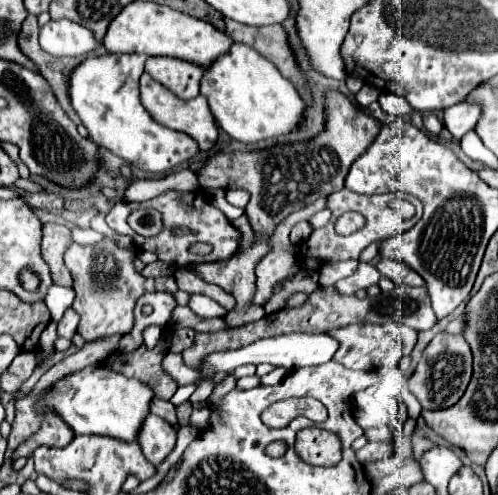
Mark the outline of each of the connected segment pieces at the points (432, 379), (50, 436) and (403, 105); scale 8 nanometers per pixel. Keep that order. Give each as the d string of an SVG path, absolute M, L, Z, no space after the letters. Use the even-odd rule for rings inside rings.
M444 332L436 334L432 342L426 346L412 378L410 378L410 392L418 398L424 410L440 410L454 406L472 376L472 352L468 342L462 336L448 336Z
M48 412L48 416L44 416L42 426L36 434L32 434L28 440L24 440L12 454L12 460L20 458L20 456L30 456L34 452L34 448L38 446L54 446L54 448L62 448L68 442L72 442L74 438L74 430L56 414L56 412Z
M382 92L380 98L378 98L378 102L380 102L380 106L382 106L384 112L394 114L394 116L404 116L404 114L412 112L410 104L402 96L392 94L392 92Z

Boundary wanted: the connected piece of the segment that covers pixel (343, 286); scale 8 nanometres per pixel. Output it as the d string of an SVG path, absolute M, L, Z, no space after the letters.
M360 260L356 272L354 272L352 276L336 282L336 288L338 288L338 292L342 292L342 294L354 294L354 292L360 290L360 288L368 288L368 286L372 286L372 284L378 284L380 276L382 276L382 274L378 272L376 264Z

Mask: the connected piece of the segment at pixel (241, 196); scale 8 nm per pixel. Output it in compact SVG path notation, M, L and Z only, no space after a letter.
M228 190L226 192L226 200L232 204L232 206L236 206L236 208L246 208L246 204L248 204L248 194L246 192L242 192L242 190Z

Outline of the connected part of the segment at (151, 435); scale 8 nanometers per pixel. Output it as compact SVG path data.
M150 414L138 436L138 442L140 442L142 452L148 458L148 462L152 462L154 466L162 464L164 458L174 450L176 434L178 434L178 430L170 422L162 420L156 414Z

